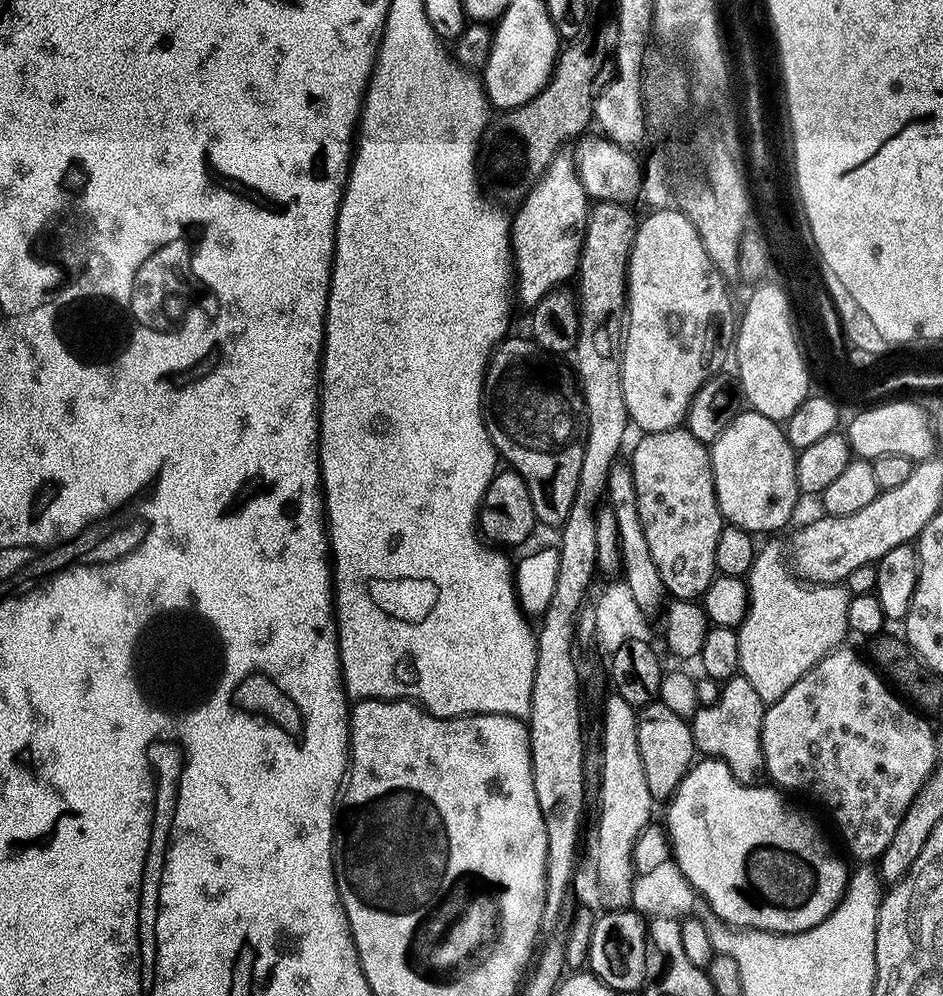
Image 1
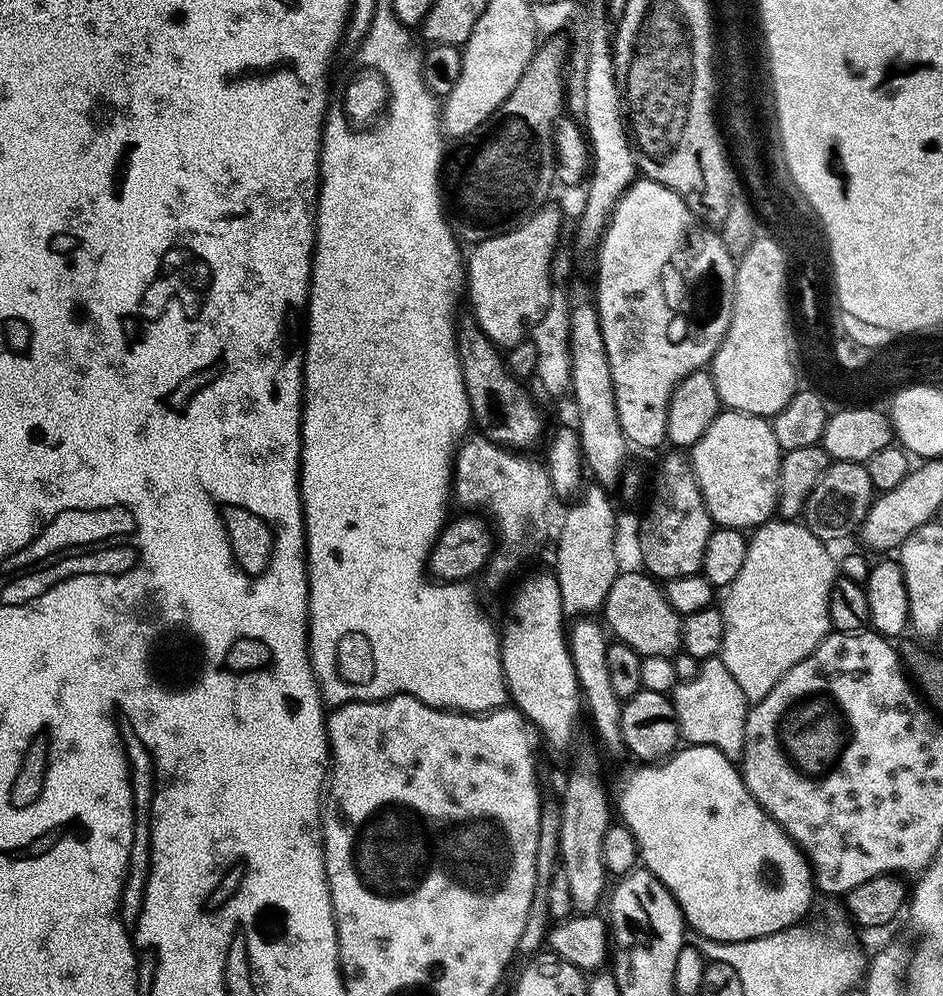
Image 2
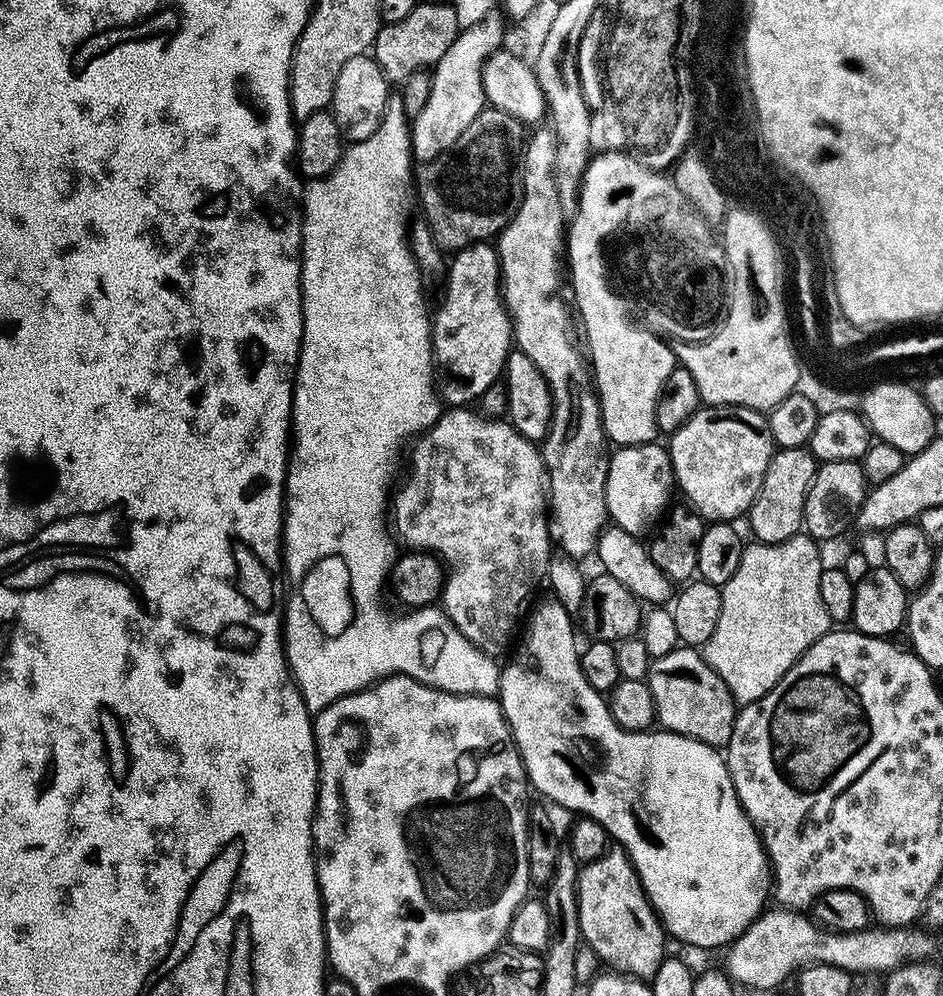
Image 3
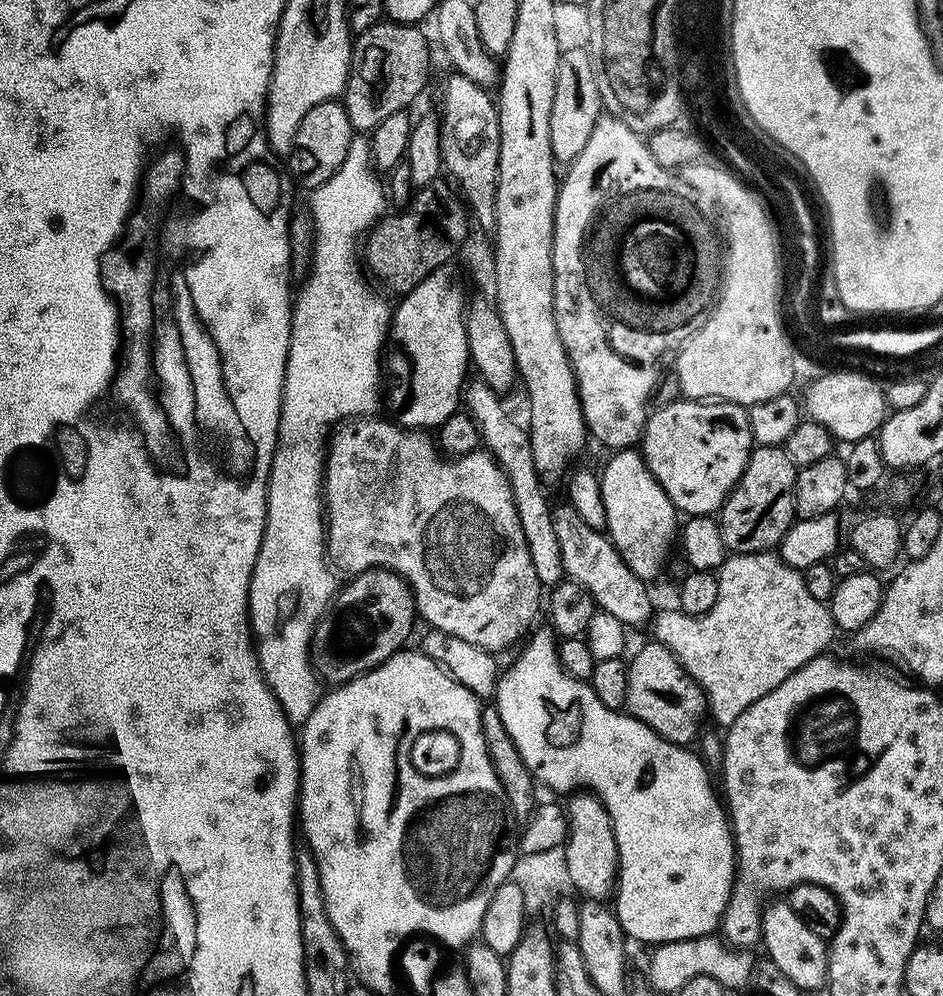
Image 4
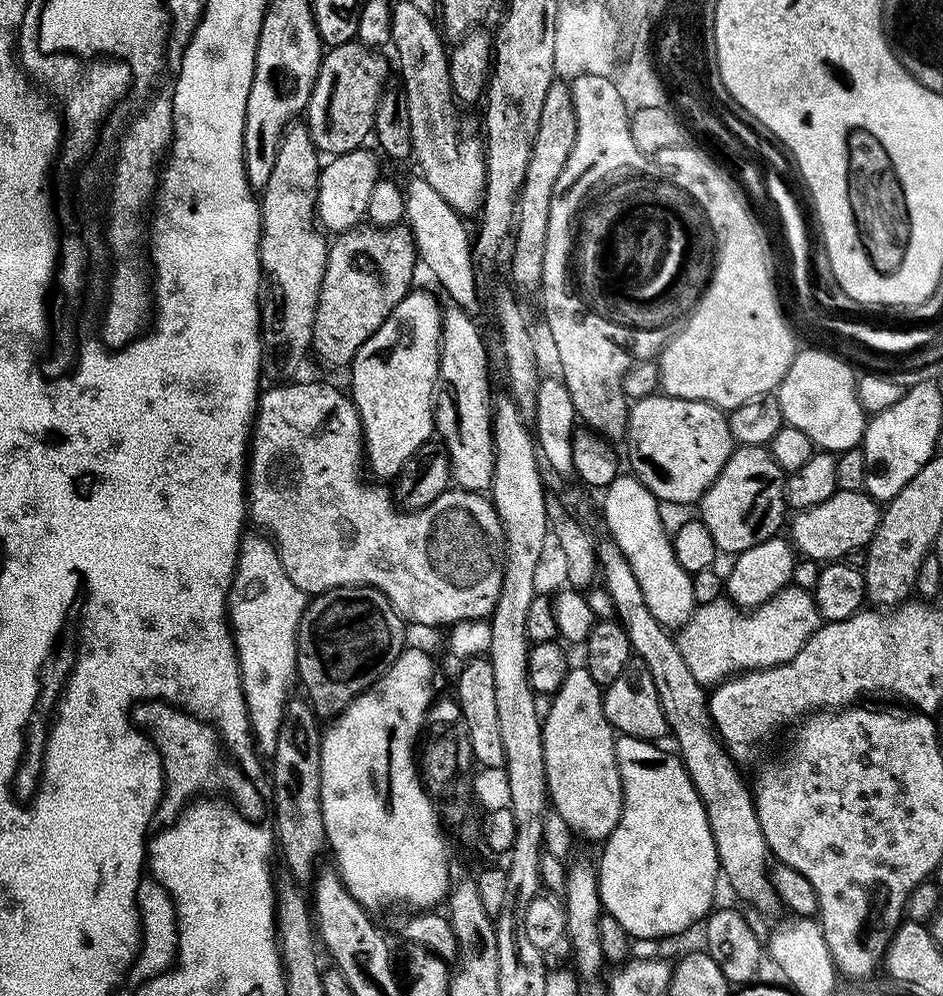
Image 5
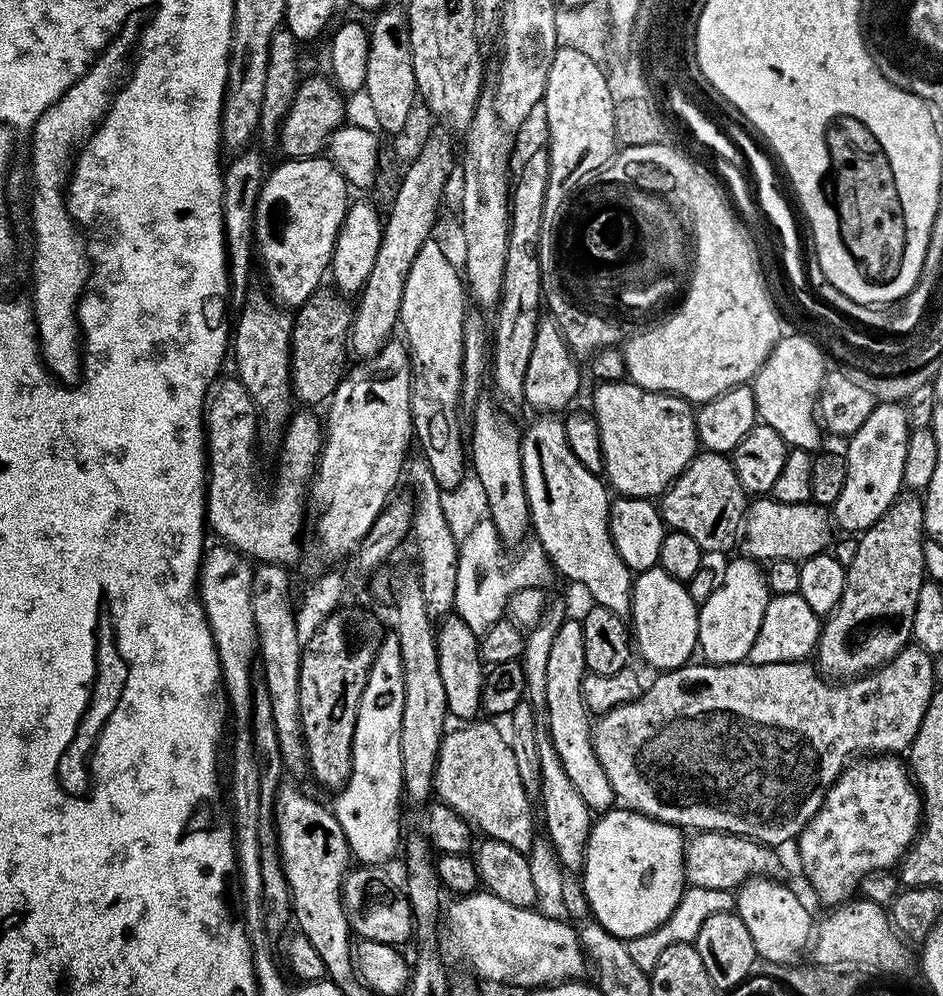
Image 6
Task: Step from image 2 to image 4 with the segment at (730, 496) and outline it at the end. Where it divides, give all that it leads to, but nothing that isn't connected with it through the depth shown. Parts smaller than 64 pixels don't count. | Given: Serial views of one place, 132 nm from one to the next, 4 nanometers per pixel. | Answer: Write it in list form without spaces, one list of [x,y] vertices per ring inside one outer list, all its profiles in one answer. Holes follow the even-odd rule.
[[[678,398],[672,404],[659,405],[649,415],[642,437],[642,455],[646,466],[654,478],[658,478],[672,505],[685,517],[719,513],[724,500],[742,478],[748,459],[752,457],[753,447],[748,408],[743,404],[729,404],[727,400],[701,402]]]

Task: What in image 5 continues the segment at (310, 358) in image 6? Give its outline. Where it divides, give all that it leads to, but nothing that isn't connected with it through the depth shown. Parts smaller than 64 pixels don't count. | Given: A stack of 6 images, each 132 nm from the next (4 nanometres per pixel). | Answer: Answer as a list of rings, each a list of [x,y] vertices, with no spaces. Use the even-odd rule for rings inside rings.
[[[401,222],[398,224],[392,224],[388,228],[355,226],[339,233],[339,235],[337,235],[328,245],[326,274],[322,274],[322,290],[318,294],[318,306],[316,307],[316,313],[314,314],[314,330],[312,331],[311,351],[314,353],[314,356],[317,356],[317,358],[320,359],[328,368],[347,369],[352,363],[354,354],[358,354],[358,350],[362,346],[362,342],[366,342],[366,338],[370,338],[370,334],[374,334],[374,330],[378,330],[378,326],[382,326],[382,322],[386,322],[386,318],[394,310],[394,306],[398,306],[398,302],[402,302],[402,298],[405,294],[413,291],[414,284],[412,284],[412,279],[416,276],[416,264],[418,268],[416,242],[412,239],[412,234],[407,223]]]

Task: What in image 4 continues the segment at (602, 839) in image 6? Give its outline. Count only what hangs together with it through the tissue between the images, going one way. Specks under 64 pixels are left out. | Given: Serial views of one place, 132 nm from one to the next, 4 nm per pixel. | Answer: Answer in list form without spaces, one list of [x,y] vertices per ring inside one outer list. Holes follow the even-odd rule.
[[[548,626],[539,628],[537,627],[531,633],[530,639],[519,649],[519,651],[521,650],[520,657],[517,658],[516,662],[505,672],[503,669],[499,673],[494,693],[495,708],[498,714],[501,715],[502,724],[513,740],[514,746],[517,747],[522,762],[525,763],[525,766],[540,784],[542,782],[546,787],[553,788],[556,792],[569,791],[568,793],[571,793],[573,790],[585,788],[599,796],[602,803],[604,803],[604,808],[612,819],[614,834],[616,835],[616,849],[620,855],[618,883],[614,889],[614,901],[616,900],[614,911],[624,928],[626,937],[631,938],[633,941],[634,939],[641,940],[642,943],[648,944],[647,946],[655,946],[657,944],[669,944],[675,940],[689,940],[690,938],[715,933],[721,927],[724,911],[728,905],[728,900],[732,896],[732,886],[738,875],[738,857],[730,817],[718,792],[718,797],[716,797],[716,792],[712,789],[712,780],[708,777],[709,765],[695,751],[692,753],[693,749],[691,747],[671,744],[670,741],[662,738],[653,728],[646,726],[641,720],[635,720],[633,716],[627,715],[623,711],[608,709],[599,700],[598,694],[592,689],[590,683],[574,678],[569,672],[565,672],[562,665],[560,665],[560,653],[557,641],[554,639],[553,629]]]

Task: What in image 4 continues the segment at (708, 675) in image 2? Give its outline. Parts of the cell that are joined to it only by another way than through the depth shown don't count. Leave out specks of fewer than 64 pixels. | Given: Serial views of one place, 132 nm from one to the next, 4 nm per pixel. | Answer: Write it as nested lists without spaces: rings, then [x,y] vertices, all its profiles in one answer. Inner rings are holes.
[[[649,642],[637,650],[633,660],[627,661],[627,668],[627,715],[641,720],[671,744],[691,745],[701,735],[700,723],[704,716],[706,720],[709,715],[708,698],[703,688],[676,661],[674,653],[665,644]]]

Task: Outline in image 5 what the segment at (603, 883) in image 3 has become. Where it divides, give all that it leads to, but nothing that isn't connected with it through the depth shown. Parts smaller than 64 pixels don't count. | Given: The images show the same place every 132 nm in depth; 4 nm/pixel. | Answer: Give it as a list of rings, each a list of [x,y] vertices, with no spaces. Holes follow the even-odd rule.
[[[576,666],[569,667],[562,686],[551,697],[550,703],[552,703],[552,705],[549,706],[548,713],[545,711],[542,716],[542,731],[544,733],[544,777],[548,783],[547,799],[550,801],[551,811],[558,813],[569,830],[579,837],[579,839],[581,836],[584,840],[607,841],[608,835],[618,826],[620,815],[624,809],[624,787],[620,783],[620,775],[618,774],[618,768],[616,766],[617,737],[614,735],[614,729],[612,725],[609,724],[606,714],[604,713],[604,698],[601,685],[596,684],[594,678],[590,676],[584,666],[578,666],[578,668],[576,668]]]

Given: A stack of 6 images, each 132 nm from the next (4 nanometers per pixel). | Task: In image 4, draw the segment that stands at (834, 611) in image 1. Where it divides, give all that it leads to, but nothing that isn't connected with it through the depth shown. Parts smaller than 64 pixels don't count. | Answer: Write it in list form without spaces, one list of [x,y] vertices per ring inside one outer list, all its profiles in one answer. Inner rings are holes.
[[[775,551],[742,552],[729,555],[728,559],[725,560],[724,564],[718,569],[718,575],[720,577],[720,581],[718,582],[718,602],[714,602],[714,606],[710,610],[706,610],[706,614],[691,616],[679,610],[673,610],[673,612],[657,611],[651,628],[653,627],[652,632],[656,635],[653,636],[655,643],[665,644],[676,656],[676,661],[678,661],[678,663],[688,671],[689,676],[703,688],[704,695],[708,698],[708,708],[711,719],[716,719],[721,726],[727,726],[737,720],[751,704],[758,702],[758,698],[770,694],[770,690],[774,690],[778,687],[787,676],[794,674],[806,662],[810,662],[814,657],[821,655],[821,653],[827,649],[824,647],[832,640],[834,625],[832,622],[831,607],[829,607],[825,601],[814,598],[814,594],[810,594],[810,590],[806,590],[803,571],[799,568],[790,567]]]

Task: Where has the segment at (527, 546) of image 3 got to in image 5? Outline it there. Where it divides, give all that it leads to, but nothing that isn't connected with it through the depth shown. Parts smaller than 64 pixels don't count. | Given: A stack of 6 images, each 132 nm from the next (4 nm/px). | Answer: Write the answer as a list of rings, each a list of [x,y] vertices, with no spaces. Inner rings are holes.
[[[284,382],[272,389],[261,391],[256,405],[252,439],[248,449],[248,466],[246,469],[246,512],[257,524],[257,529],[267,530],[270,539],[276,546],[276,553],[282,562],[282,570],[286,570],[286,578],[294,582],[298,590],[306,594],[319,594],[328,592],[332,588],[352,588],[353,586],[367,586],[377,588],[394,606],[394,610],[409,625],[425,624],[432,628],[435,624],[451,626],[463,620],[482,620],[491,617],[492,611],[500,597],[500,587],[504,573],[504,527],[498,518],[496,508],[491,499],[477,490],[449,487],[430,506],[420,508],[416,512],[401,510],[395,503],[390,502],[390,492],[383,483],[367,484],[360,477],[364,455],[364,431],[360,425],[360,416],[356,413],[356,406],[352,403],[351,395],[347,391],[339,392],[332,384],[292,384],[296,382]]]

